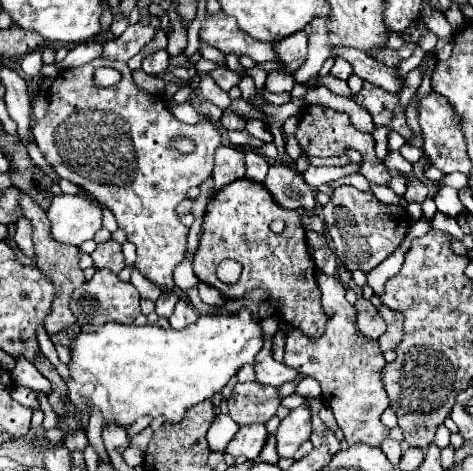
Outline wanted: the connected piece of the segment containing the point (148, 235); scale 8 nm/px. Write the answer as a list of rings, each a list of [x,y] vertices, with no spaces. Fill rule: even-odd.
[[[94,59],[82,67],[60,71],[50,87],[50,105],[46,115],[36,121],[32,127],[32,139],[36,141],[44,159],[52,165],[60,179],[66,179],[86,193],[96,197],[104,207],[108,207],[118,221],[118,227],[124,229],[130,243],[136,245],[136,269],[160,289],[174,289],[174,267],[184,259],[188,227],[180,223],[176,207],[188,197],[190,187],[202,185],[212,175],[214,151],[222,145],[220,131],[208,119],[198,125],[186,125],[178,121],[166,107],[162,97],[148,95],[138,89],[130,77],[128,63]],[[96,67],[114,67],[122,73],[122,81],[114,87],[102,89],[94,83]],[[176,139],[192,139],[196,149],[192,153],[180,153],[172,147]]]

